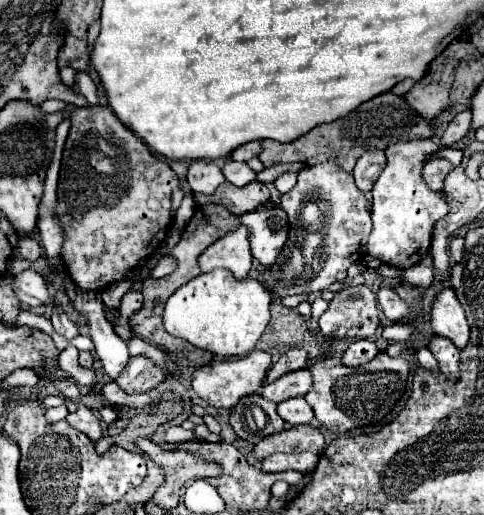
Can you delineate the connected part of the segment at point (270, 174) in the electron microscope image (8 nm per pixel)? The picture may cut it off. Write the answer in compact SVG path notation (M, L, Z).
M294 162L294 164L276 164L276 166L270 166L270 168L264 168L260 174L258 174L258 180L260 182L264 182L264 184L270 184L270 182L274 182L280 174L284 174L284 172L300 172L304 166L302 164L298 164L298 162Z

